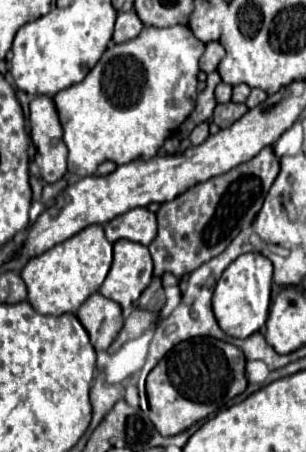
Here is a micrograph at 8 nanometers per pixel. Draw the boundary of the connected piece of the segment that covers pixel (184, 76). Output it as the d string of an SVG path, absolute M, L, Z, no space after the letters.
M143 26L137 38L109 46L83 82L55 94L53 100L63 126L63 142L69 148L69 172L75 172L77 176L93 176L97 166L107 160L115 164L151 160L163 142L187 120L195 108L199 58L203 50L205 44L191 34L189 26Z

